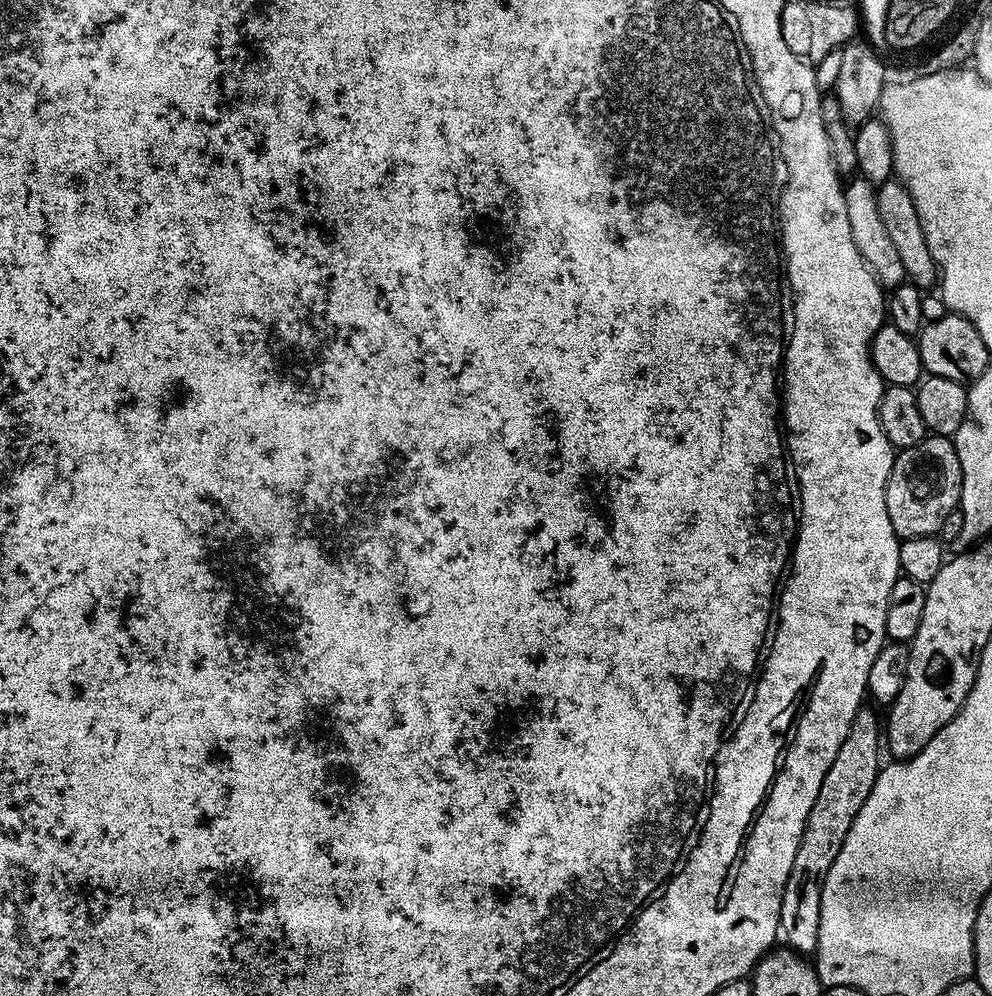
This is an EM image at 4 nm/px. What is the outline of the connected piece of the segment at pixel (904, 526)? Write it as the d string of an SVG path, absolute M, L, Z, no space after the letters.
M929 434L918 446L899 449L895 453L892 469L888 475L886 494L886 514L890 514L890 526L894 526L900 540L936 536L942 522L946 522L946 514L957 511L962 490L962 466L958 462L955 443L947 436Z

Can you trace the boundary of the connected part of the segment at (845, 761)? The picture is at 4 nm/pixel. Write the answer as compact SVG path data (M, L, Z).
M861 706L854 714L850 730L846 730L842 747L838 754L834 754L834 762L830 762L830 770L826 770L826 778L822 778L822 790L818 790L818 798L814 798L814 806L810 806L802 838L798 842L798 854L794 854L794 866L790 866L782 894L778 933L779 943L785 949L797 954L815 953L822 910L820 890L824 887L830 866L834 866L834 858L838 858L838 850L842 850L842 842L846 842L846 834L850 834L854 818L858 818L858 810L862 810L862 802L866 802L866 798L870 798L870 790L874 790L874 782L882 767L880 752L882 756L881 717L879 720L868 706Z

